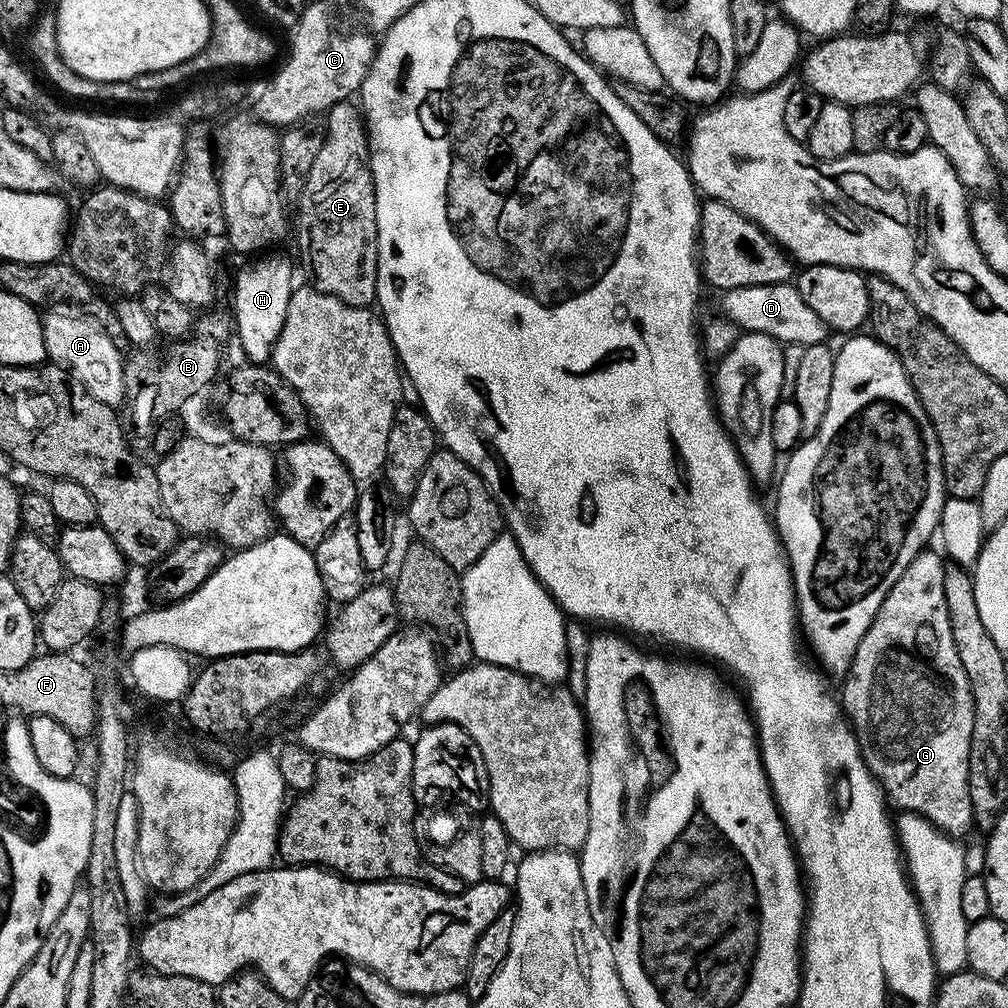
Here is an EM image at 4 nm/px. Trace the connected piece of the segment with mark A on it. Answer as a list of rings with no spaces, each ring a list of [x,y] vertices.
[[[68,310],[72,312],[44,312],[42,319],[44,321],[44,341],[48,351],[48,360],[57,364],[69,373],[75,383],[81,384],[89,394],[98,398],[98,402],[106,402],[106,406],[119,409],[120,403],[126,400],[124,381],[125,357],[120,357],[120,348],[117,341],[107,330],[101,326],[99,320],[85,314],[80,310]]]

